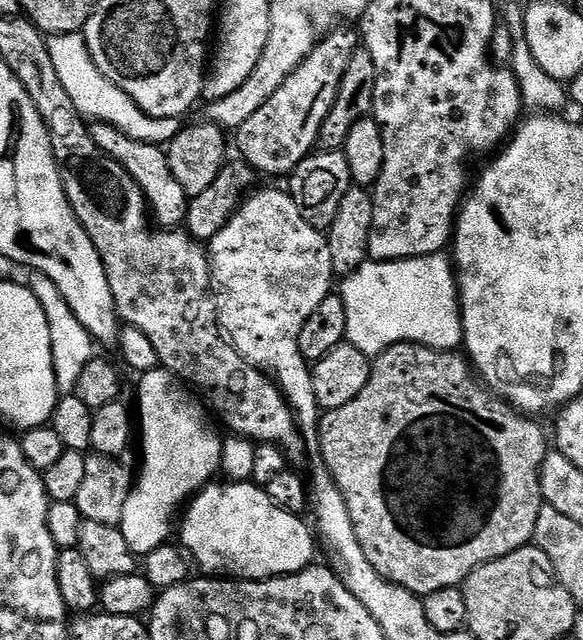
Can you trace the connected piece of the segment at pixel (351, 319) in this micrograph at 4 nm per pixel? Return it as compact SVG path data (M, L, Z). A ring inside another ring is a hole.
M437 254L434 256L419 256L418 258L410 258L409 260L373 260L369 259L361 268L357 268L355 272L347 277L348 280L344 284L344 292L342 291L342 299L344 306L348 311L348 331L346 333L347 343L352 344L358 350L362 350L362 354L366 354L370 358L376 358L379 352L384 352L387 348L392 348L395 344L425 344L428 348L452 348L448 350L456 350L461 347L464 339L464 322L462 319L462 309L460 306L460 294L458 291L458 276L454 271L454 264L451 259L447 260L447 255Z

